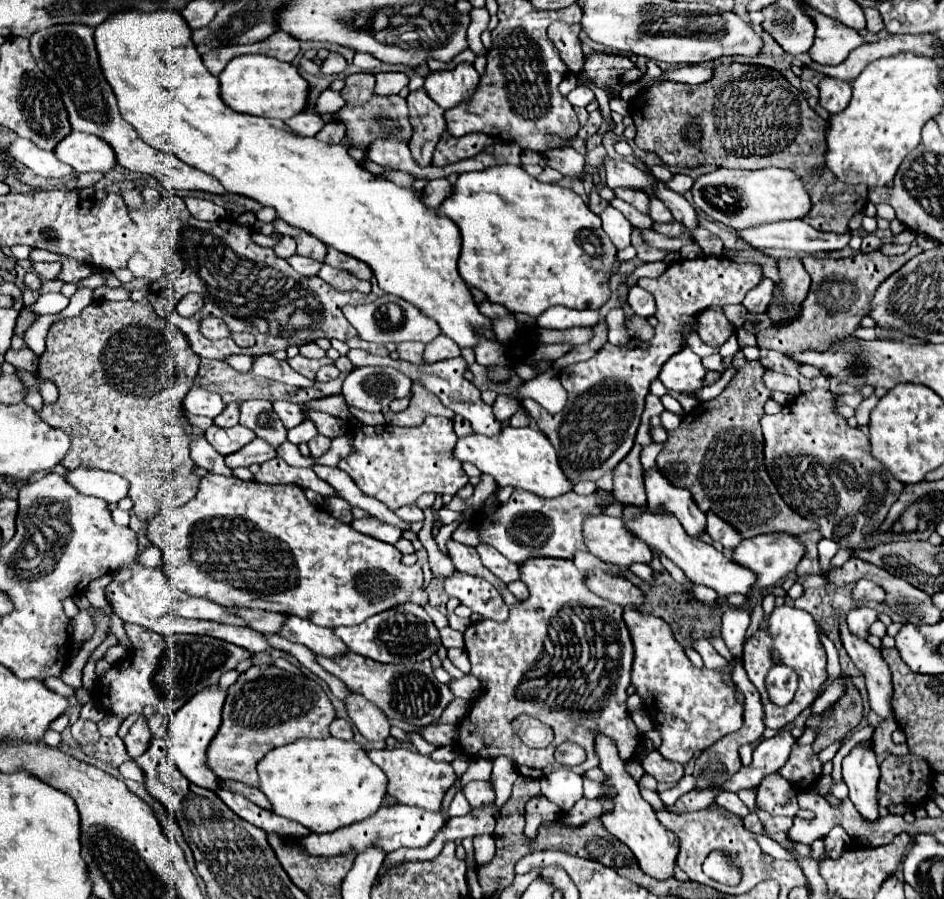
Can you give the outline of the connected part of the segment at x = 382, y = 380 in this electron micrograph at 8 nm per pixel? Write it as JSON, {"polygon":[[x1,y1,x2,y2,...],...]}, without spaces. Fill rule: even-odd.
{"polygon":[[355,367,343,381,347,405,363,411,381,411,393,399,411,395,411,379,393,367]]}

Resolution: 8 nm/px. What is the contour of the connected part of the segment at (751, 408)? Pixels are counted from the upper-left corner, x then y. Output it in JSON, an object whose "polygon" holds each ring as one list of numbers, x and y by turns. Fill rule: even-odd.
{"polygon":[[739,357,737,361,733,361,733,365,739,367,739,373,733,377,729,387,719,397,699,403,691,413,685,415,685,419,675,431,669,431,669,439,657,457,659,471,663,471,665,479,675,483,677,487,691,491,691,497,695,499,695,503,703,513,711,509,721,519,727,519,727,523,731,523,743,539,763,535,763,533,777,533,777,531,801,535,819,529,817,523,803,519,801,515,791,511,791,507,787,507,777,487,773,485,771,477,767,475,763,463,763,431,759,419,763,417,763,405,771,399,771,389,767,389,763,383,761,363,743,361]]}

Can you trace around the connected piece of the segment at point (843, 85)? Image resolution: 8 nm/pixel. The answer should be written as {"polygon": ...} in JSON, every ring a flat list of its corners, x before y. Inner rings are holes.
{"polygon":[[823,77,819,83,819,103,831,115,841,113,851,99,851,81]]}

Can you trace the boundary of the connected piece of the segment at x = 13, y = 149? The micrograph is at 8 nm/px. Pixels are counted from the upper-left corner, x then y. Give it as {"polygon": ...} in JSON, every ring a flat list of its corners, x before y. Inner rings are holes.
{"polygon":[[15,139,13,143,9,143,5,147,5,153,9,153,9,157,23,163,27,169,31,169,35,175,41,175,41,177,73,175,73,169,67,167,65,163,61,163,55,157,55,153,43,151,43,149,35,147,33,143,29,143,27,139]]}

